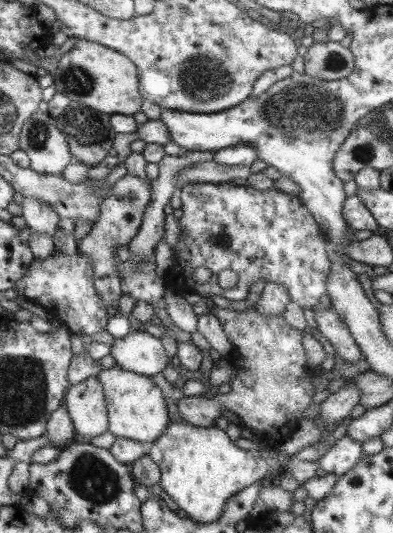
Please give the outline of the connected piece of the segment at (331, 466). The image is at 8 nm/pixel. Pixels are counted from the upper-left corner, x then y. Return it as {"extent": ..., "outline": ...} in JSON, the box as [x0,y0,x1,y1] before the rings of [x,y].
{"extent":[315,436,361,476],"outline":[[[343,436],[335,441],[315,462],[317,467],[325,471],[326,474],[340,476],[349,471],[361,456],[361,444]]]}

